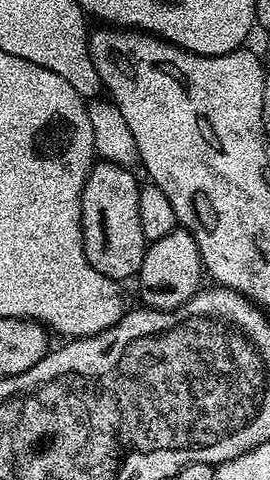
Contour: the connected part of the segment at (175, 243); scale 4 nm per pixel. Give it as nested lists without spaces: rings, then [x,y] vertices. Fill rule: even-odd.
[[[178,229],[146,246],[143,265],[135,276],[135,283],[141,286],[141,299],[145,302],[142,304],[146,308],[154,311],[173,311],[197,294],[202,286],[201,279],[203,280],[203,268],[199,244],[190,231]]]

